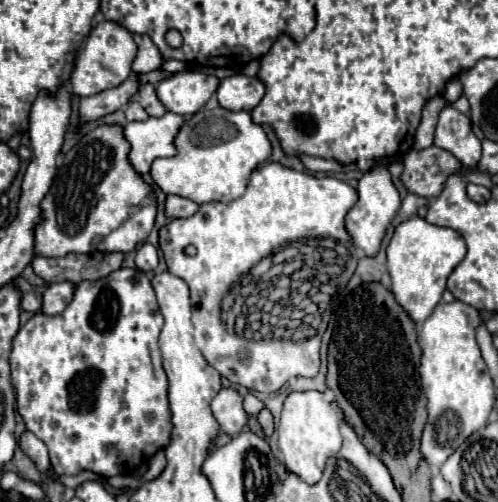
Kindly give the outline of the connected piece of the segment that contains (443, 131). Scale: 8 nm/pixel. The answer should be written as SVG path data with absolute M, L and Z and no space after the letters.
M452 105L444 107L440 113L434 145L450 151L468 167L476 167L482 155L482 145L480 145L480 139L472 131L470 117L460 113Z

